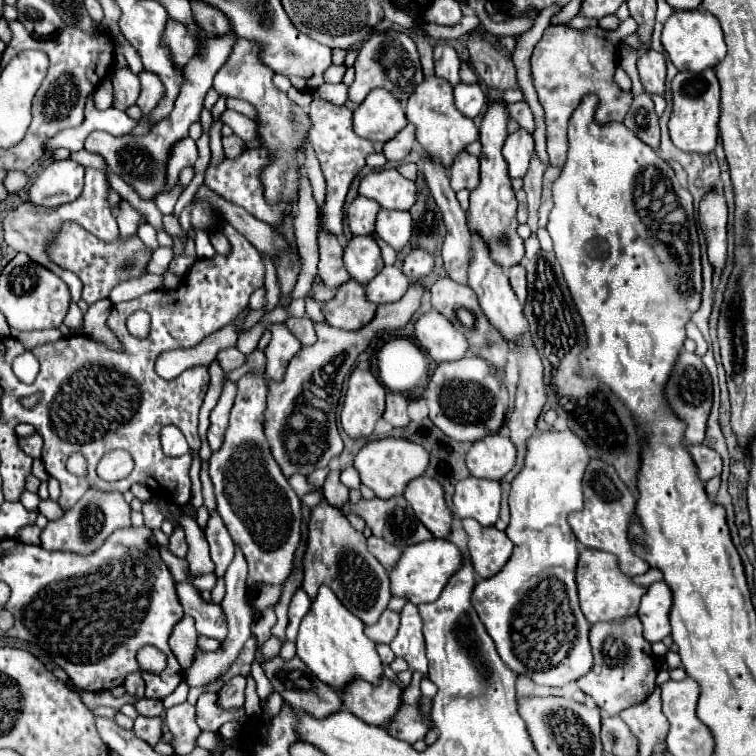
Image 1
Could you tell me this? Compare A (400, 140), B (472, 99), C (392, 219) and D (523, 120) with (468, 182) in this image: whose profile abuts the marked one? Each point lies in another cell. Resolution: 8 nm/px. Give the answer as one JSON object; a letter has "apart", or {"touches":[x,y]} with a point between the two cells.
{"A":"apart","B":"apart","C":"apart","D":"apart"}

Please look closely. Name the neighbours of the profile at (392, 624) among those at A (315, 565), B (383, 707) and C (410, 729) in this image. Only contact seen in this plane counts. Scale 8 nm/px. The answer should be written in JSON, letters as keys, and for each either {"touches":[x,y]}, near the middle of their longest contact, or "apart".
{"A":{"touches":[377,618]},"B":"apart","C":"apart"}

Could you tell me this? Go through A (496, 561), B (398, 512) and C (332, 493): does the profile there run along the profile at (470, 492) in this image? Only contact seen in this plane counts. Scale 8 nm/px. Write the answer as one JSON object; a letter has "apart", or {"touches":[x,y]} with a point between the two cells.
{"A":{"touches":[478,522]},"B":"apart","C":"apart"}

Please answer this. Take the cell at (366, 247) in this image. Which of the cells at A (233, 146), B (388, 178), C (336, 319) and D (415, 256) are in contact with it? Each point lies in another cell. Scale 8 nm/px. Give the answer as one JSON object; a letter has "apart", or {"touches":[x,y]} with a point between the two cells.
{"A":"apart","B":"apart","C":{"touches":[358,281]},"D":"apart"}

